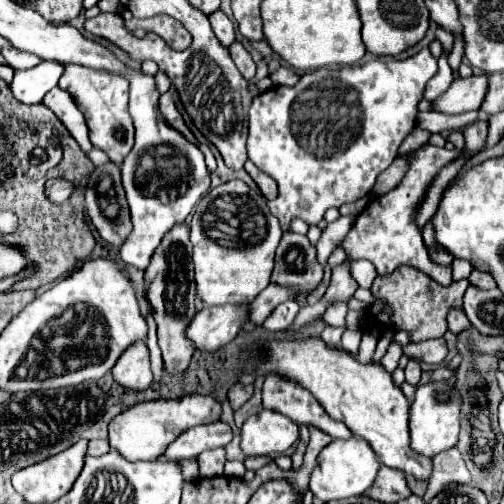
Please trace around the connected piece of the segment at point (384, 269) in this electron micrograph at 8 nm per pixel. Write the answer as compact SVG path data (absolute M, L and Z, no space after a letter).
M430 144L424 146L422 150L418 150L410 162L410 170L406 172L404 180L394 190L390 190L388 194L376 198L374 204L368 204L366 210L356 218L350 234L342 242L342 248L346 250L348 258L370 260L376 266L378 274L390 274L400 264L410 264L410 266L426 272L432 280L440 282L442 286L448 286L452 282L450 266L434 264L434 260L430 260L430 254L426 252L422 232L420 232L414 216L418 214L418 204L422 204L422 200L426 198L426 192L428 192L430 184L434 182L434 176L446 164L458 160L464 154L466 152L458 150L458 148L446 150L446 148L436 148Z

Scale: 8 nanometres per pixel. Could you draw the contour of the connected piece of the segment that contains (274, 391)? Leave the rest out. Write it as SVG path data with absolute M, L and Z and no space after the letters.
M266 376L264 388L262 388L262 404L268 410L288 416L298 426L314 424L316 428L330 434L332 438L352 438L354 436L350 428L346 428L346 424L332 420L306 388L290 380L284 380L278 376Z

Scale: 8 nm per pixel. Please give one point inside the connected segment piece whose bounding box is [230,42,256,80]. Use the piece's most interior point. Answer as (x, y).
(242, 59)

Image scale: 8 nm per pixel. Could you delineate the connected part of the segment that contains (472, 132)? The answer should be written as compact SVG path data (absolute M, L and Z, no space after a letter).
M478 120L470 126L464 128L464 138L466 138L466 150L472 154L476 154L484 142L486 142L486 136L488 136L488 122L486 120Z

